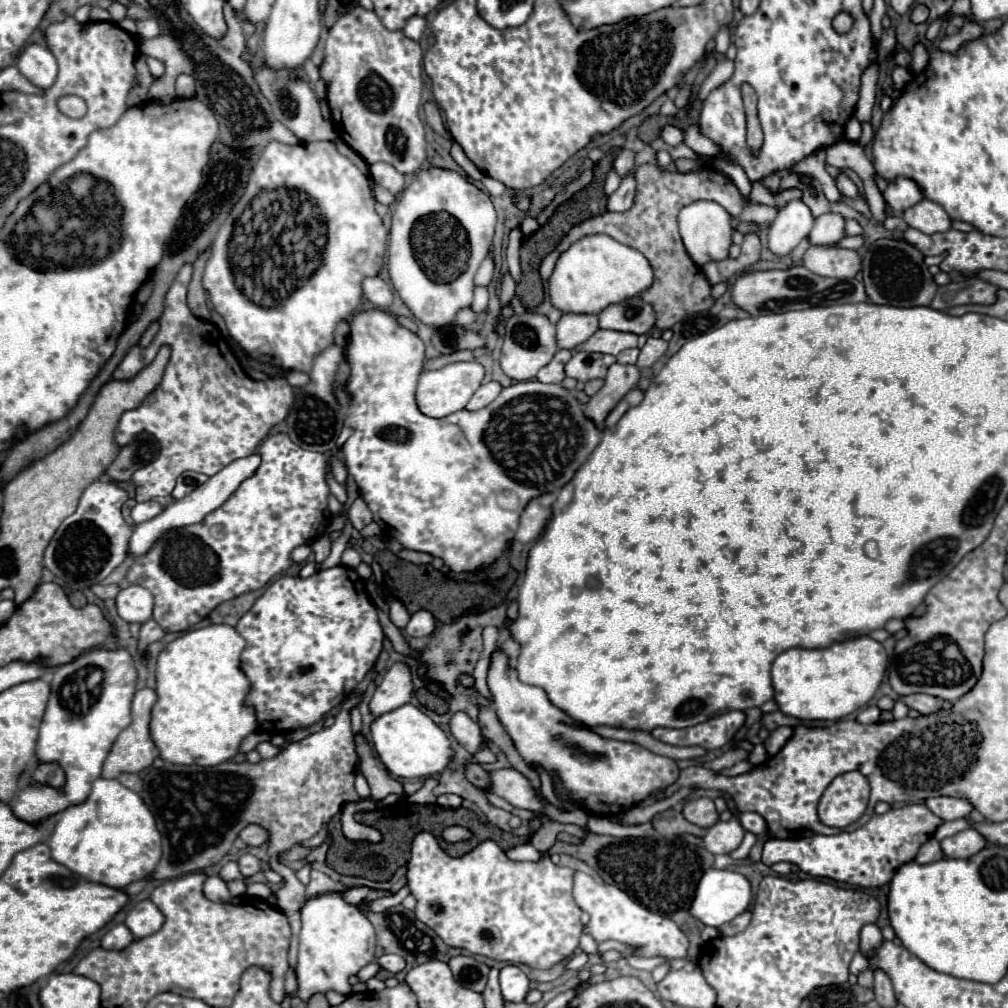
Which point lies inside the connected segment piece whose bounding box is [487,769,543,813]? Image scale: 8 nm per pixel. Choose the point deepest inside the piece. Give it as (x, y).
(507, 783)

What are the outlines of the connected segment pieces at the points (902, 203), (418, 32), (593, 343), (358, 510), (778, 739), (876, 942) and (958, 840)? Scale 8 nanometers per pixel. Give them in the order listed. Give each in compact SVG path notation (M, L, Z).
M901 177L887 185L887 189L883 191L883 199L893 211L905 211L907 207L913 207L919 199L923 199L923 195L911 179Z
M411 17L403 29L403 33L409 37L409 39L415 39L419 41L419 37L423 35L425 31L425 19L423 17Z
M599 329L591 339L577 345L575 351L589 351L589 353L609 353L619 355L625 349L631 349L637 345L637 335L621 333L621 331L605 331Z
M355 499L353 505L349 507L349 521L353 523L353 527L357 531L361 531L365 525L369 525L373 521L373 515L363 499Z
M777 727L771 737L765 741L765 749L769 755L777 755L779 749L787 743L787 739L793 735L793 727Z
M865 925L861 929L861 953L871 959L875 957L875 951L877 947L883 943L883 935L881 935L881 929L877 925Z
M965 829L953 837L945 837L941 841L941 849L945 857L953 859L969 859L985 847L985 837L977 829Z

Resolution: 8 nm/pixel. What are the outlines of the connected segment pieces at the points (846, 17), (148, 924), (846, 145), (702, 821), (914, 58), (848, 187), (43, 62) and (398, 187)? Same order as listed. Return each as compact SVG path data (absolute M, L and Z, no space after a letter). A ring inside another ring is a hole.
M839 13L834 19L833 19L833 28L838 33L846 33L848 32L852 25L853 25L853 18L849 15L849 13Z
M145 899L145 901L139 901L135 903L127 917L125 917L125 925L129 927L129 931L141 939L141 937L149 937L153 935L155 931L161 929L165 917L163 913L159 911L159 907L151 901L151 899Z
M847 139L835 143L835 147L826 150L826 162L837 169L853 169L859 177L875 177L873 163L865 157L865 151Z
M707 797L689 801L683 809L683 815L685 815L687 821L691 821L699 827L713 827L719 821L719 813L717 813L713 801L707 799Z
M917 41L911 51L911 71L913 73L923 71L923 67L927 67L927 59L929 59L929 53L927 53L925 45L921 41Z
M841 175L841 177L837 179L837 187L839 187L839 191L841 191L845 197L855 197L855 195L857 195L857 187L855 187L853 181L849 181L845 175Z
M27 45L17 59L17 69L33 85L49 89L57 79L57 61L43 45Z
M375 163L369 167L369 175L371 175L371 181L387 191L391 191L393 195L401 193L403 191L403 175L399 171L395 171L395 167L391 167L389 163Z

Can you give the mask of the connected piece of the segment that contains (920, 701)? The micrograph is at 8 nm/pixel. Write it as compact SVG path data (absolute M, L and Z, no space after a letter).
M915 693L915 695L905 695L903 699L905 699L905 705L909 709L915 709L915 711L919 711L923 715L927 715L931 711L939 711L943 707L949 707L947 701L941 701L939 697L931 697L931 695L919 695L919 693Z

